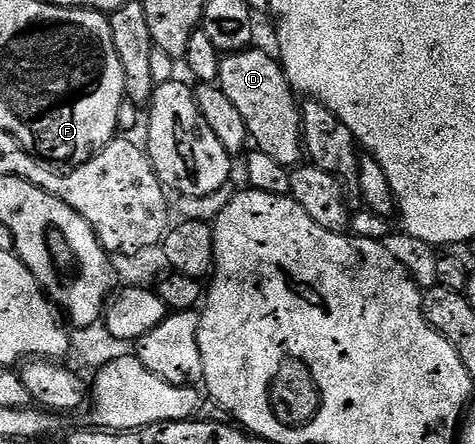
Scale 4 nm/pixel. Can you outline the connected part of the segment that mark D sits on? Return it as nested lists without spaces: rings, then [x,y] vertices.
[[[253,46],[243,52],[225,55],[221,59],[218,81],[220,89],[226,94],[226,98],[230,98],[230,102],[234,102],[238,114],[242,114],[242,122],[246,122],[251,143],[259,151],[270,154],[270,158],[274,158],[274,162],[279,164],[299,165],[302,160],[302,129],[300,127],[300,108],[298,100],[297,104],[295,100],[297,97],[294,95],[292,85],[284,77],[284,70],[279,59],[275,55],[267,56],[266,53],[259,52],[258,48]]]

